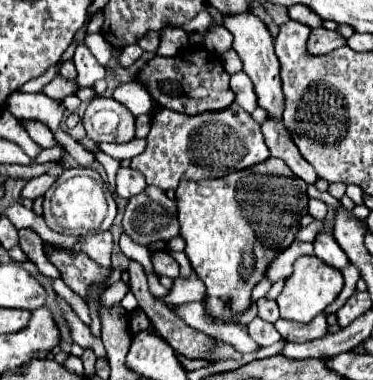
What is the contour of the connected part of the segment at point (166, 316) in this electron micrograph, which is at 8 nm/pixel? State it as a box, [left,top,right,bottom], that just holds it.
[129,262,235,362]

